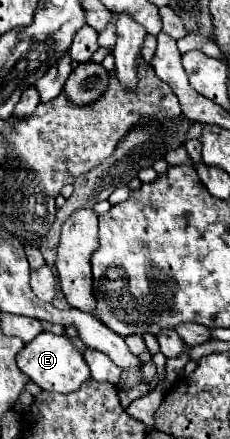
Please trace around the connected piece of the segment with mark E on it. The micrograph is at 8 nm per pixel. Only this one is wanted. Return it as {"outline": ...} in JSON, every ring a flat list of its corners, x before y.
{"outline":[[42,332,38,334,32,342,24,346,24,350,18,352,16,356,18,368,30,376,34,384,38,384,46,392,60,392,68,394,74,392,90,378,90,368,84,362,84,356,78,348,72,346,72,342,66,336,58,336,52,332]]}

